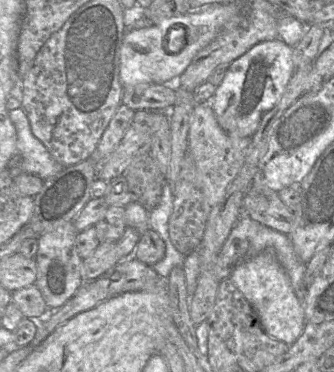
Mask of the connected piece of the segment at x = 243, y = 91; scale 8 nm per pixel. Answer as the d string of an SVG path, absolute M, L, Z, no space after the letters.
M277 38L254 45L228 65L210 101L219 125L226 132L238 137L254 135L263 114L276 105L294 73L292 52L293 47Z

